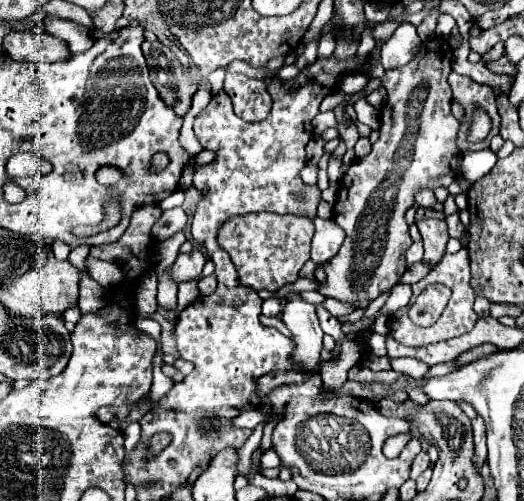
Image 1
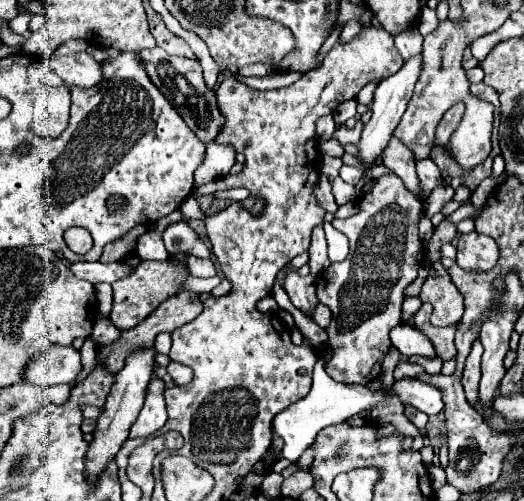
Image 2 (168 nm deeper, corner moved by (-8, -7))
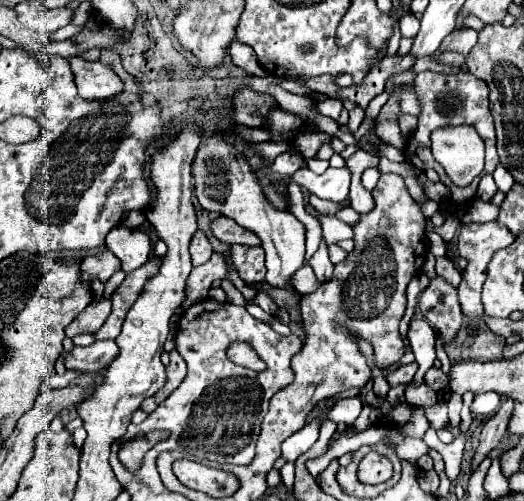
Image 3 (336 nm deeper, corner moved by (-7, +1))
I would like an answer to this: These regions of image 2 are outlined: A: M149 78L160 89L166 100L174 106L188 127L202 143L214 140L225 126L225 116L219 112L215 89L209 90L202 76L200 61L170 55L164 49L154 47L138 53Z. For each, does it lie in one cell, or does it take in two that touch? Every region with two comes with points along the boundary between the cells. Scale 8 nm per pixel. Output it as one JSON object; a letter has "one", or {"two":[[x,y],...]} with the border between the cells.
{"A":"one"}

